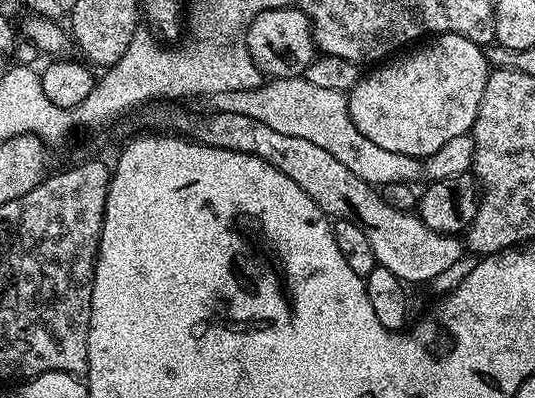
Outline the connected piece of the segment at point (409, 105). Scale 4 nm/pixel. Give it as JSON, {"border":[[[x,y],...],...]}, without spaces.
{"border":[[[441,33],[423,44],[415,47],[420,49],[412,48],[407,51],[412,53],[404,52],[399,55],[404,57],[396,56],[372,68],[375,69],[372,73],[364,72],[359,82],[346,94],[349,115],[357,129],[365,135],[365,139],[373,139],[373,143],[377,143],[377,147],[385,147],[385,151],[416,159],[429,158],[441,150],[449,139],[470,134],[471,128],[475,126],[477,111],[481,107],[481,95],[485,95],[489,72],[486,52],[467,37],[456,33]]]}

